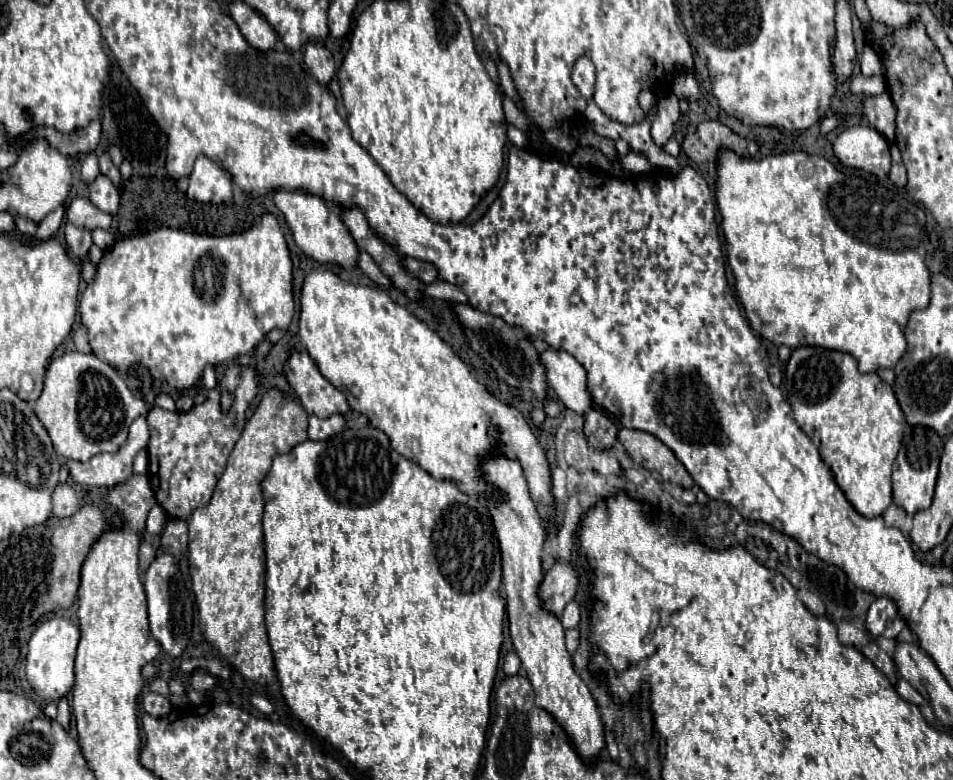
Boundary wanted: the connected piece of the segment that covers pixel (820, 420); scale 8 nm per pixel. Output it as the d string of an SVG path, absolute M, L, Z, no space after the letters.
M818 346L792 350L784 384L796 424L818 446L850 504L866 518L880 516L892 504L892 464L906 426L894 388L876 372L860 374L850 354Z

